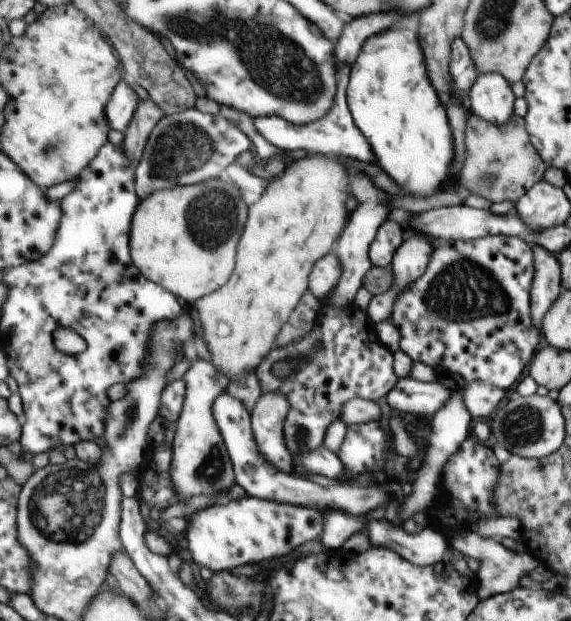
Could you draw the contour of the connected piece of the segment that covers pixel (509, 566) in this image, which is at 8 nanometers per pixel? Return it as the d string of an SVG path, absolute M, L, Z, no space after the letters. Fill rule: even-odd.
M460 529L452 538L448 539L448 544L467 557L474 558L480 562L480 567L475 574L477 595L480 603L482 600L488 600L492 596L498 596L502 593L514 590L520 582L520 578L536 568L540 562L528 553L516 553L505 548L501 542L492 537L481 537L479 534Z

